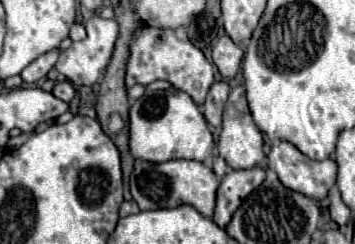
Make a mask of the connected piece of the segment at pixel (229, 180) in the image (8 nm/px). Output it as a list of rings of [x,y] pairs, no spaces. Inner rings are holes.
[[[260,167],[246,169],[246,171],[228,171],[218,187],[218,199],[216,199],[216,213],[214,213],[214,223],[218,227],[226,227],[232,213],[238,209],[238,205],[250,195],[260,183],[264,181],[266,173]]]

